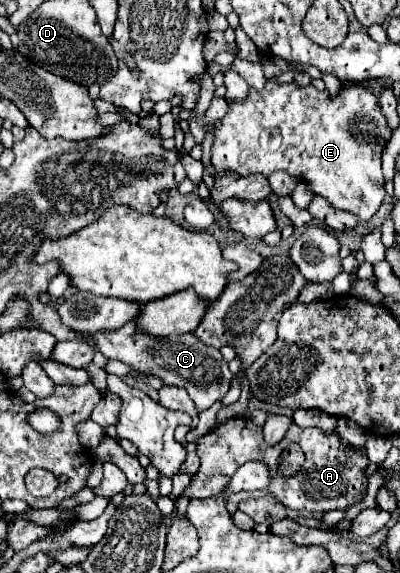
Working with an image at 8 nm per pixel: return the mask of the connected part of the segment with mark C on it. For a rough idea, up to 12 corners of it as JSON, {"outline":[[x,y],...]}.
{"outline":[[134,321],[88,337],[108,359],[188,391],[198,411],[226,395],[222,353],[192,333]]}

